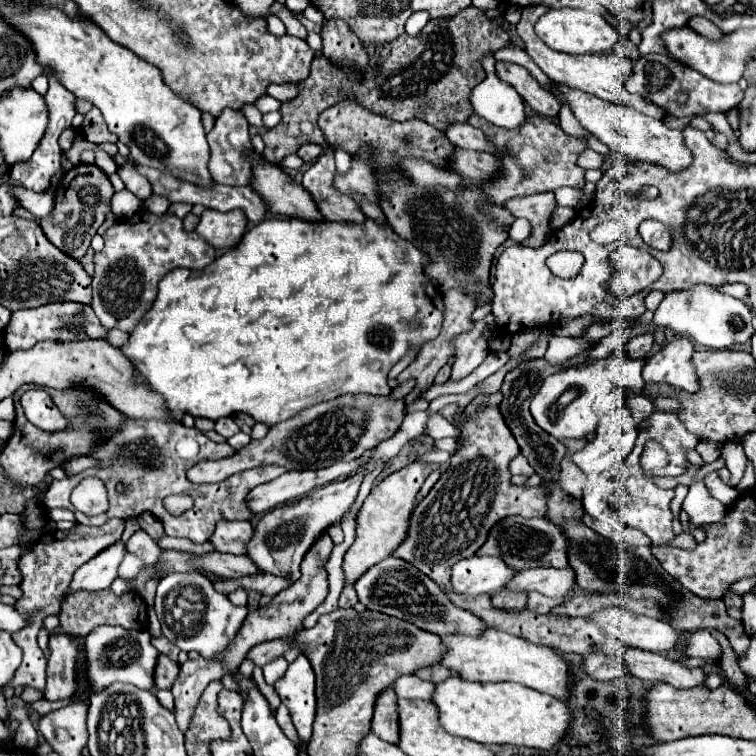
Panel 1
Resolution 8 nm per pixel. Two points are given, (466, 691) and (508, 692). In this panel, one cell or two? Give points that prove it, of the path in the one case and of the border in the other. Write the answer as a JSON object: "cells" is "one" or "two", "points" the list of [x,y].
{"cells":"one","points":[[501,698]]}

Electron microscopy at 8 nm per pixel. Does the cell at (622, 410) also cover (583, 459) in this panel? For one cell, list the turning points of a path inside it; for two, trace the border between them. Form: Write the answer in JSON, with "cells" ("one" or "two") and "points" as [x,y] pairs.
{"cells":"one","points":[[601,447]]}

